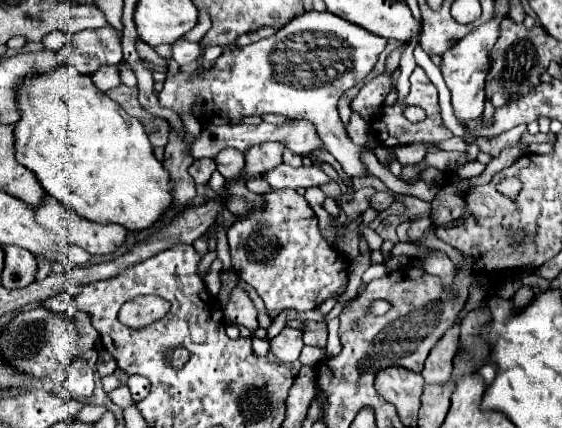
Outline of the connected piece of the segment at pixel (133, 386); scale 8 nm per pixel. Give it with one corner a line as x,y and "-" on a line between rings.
129,376
127,386
129,386
135,402
141,402
149,394
149,380
145,376

